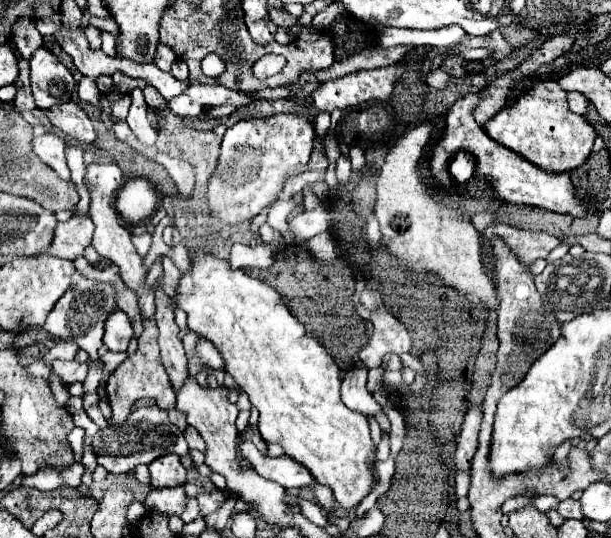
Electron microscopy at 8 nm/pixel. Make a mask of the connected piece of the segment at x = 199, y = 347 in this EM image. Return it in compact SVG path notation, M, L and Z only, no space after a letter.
M205 337L197 339L195 351L197 351L197 357L203 359L203 363L209 365L211 369L223 369L223 357L221 357L221 353Z

